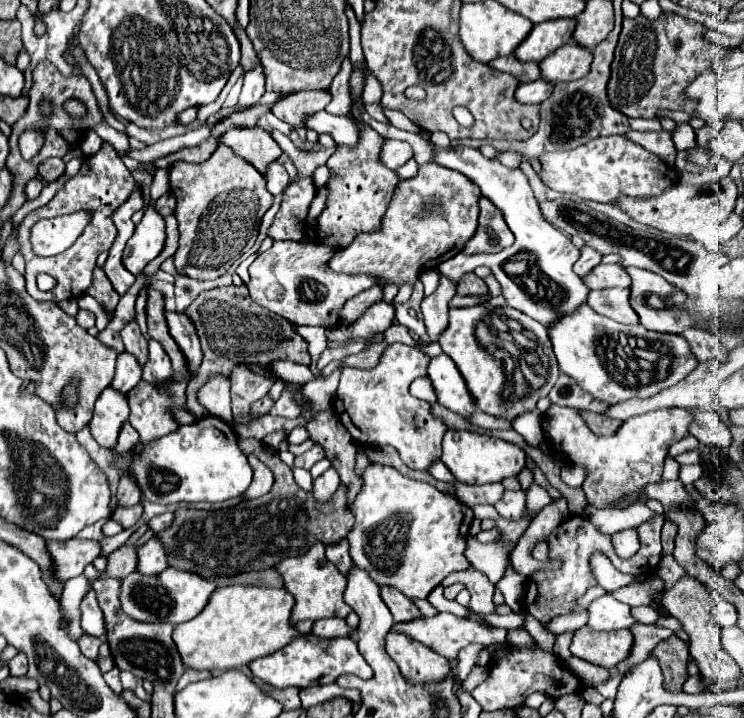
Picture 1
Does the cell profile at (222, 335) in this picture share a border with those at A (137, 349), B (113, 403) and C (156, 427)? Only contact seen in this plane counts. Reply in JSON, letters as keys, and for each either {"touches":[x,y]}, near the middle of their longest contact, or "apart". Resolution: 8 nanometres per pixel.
{"A":"apart","B":"apart","C":{"touches":[185,393]}}

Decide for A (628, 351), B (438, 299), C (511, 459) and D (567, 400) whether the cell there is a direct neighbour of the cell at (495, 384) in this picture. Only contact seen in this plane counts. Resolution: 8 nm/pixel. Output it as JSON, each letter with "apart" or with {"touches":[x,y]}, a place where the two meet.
{"A":{"touches":[552,351]},"B":{"touches":[447,324]},"C":"apart","D":{"touches":[554,384]}}

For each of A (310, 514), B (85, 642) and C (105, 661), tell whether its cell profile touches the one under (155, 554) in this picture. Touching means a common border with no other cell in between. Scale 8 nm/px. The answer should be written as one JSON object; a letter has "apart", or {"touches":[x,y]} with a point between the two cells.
{"A":{"touches":[163,548]},"B":"apart","C":"apart"}

